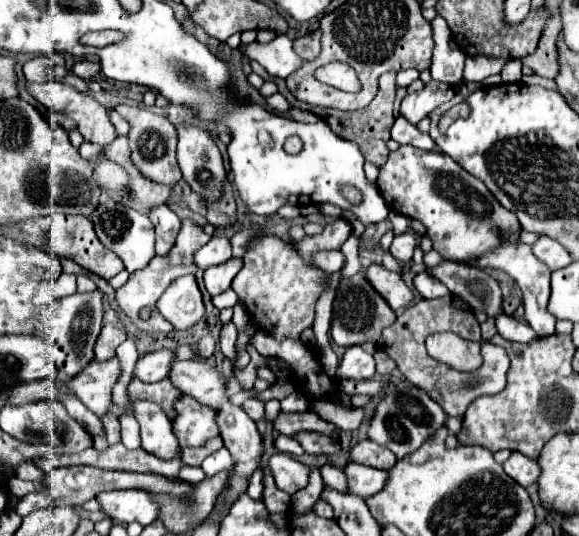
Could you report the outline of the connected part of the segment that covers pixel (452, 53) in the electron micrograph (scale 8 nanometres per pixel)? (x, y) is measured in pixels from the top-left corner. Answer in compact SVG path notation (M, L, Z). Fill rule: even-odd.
M436 16L432 20L432 28L434 28L434 58L432 58L432 80L436 82L444 82L450 86L456 86L464 80L462 72L464 72L464 60L466 54L460 50L450 50L450 28L446 24L446 20L442 20L442 16Z

